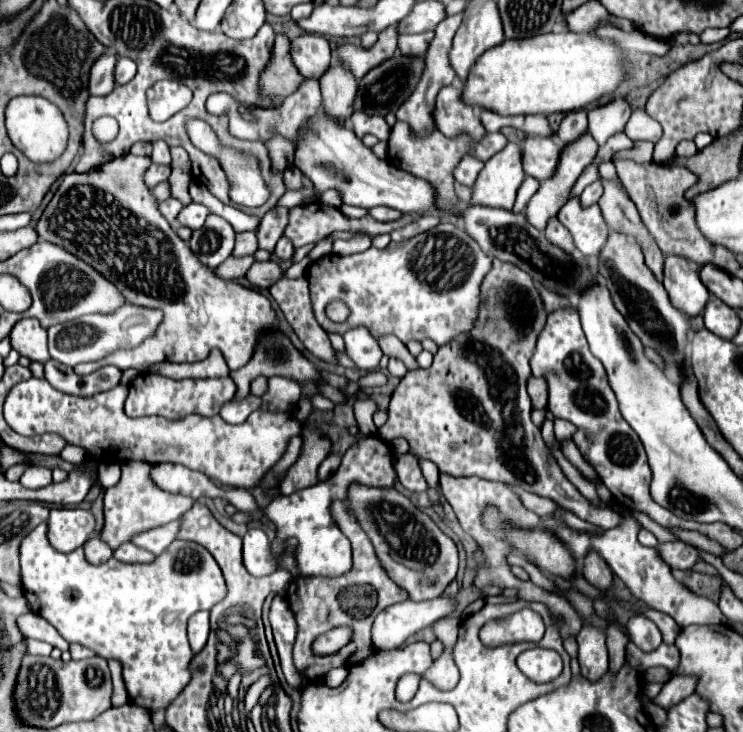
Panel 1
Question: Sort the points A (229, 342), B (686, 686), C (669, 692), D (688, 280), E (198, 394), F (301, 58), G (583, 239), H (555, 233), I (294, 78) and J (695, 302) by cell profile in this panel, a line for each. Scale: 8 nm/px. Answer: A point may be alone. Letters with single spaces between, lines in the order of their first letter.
A
B C
D J
E
F
G
H
I

